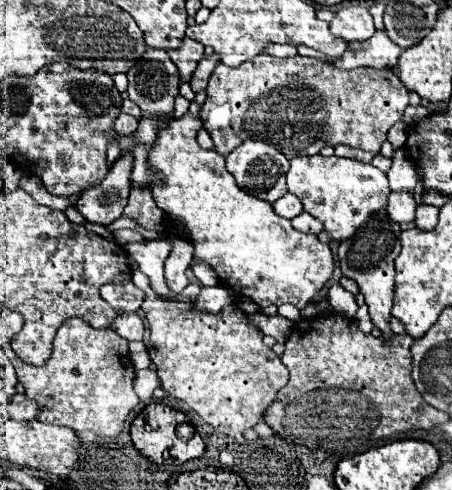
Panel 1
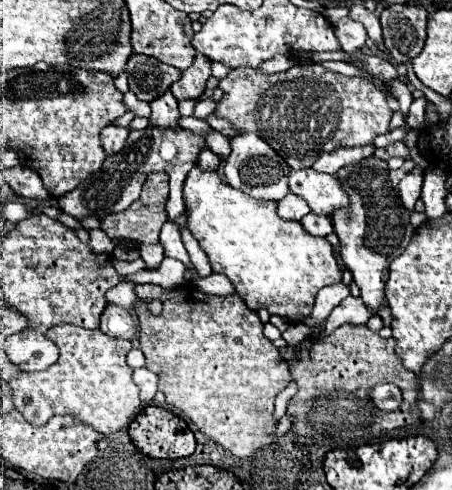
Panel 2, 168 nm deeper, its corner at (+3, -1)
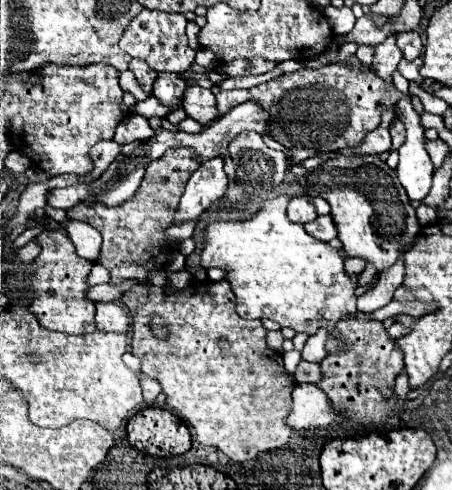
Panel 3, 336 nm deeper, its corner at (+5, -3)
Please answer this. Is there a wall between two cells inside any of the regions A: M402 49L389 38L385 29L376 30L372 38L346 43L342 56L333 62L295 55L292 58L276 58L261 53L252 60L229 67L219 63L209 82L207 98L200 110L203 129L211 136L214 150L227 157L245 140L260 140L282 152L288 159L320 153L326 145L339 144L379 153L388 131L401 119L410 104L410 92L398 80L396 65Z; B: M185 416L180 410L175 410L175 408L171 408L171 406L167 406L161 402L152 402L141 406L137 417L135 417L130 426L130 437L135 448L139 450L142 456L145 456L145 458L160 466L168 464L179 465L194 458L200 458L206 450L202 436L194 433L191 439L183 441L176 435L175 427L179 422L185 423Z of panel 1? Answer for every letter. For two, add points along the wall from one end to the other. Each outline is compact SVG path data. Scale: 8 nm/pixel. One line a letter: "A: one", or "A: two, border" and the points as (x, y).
A: two, border (331, 62), (340, 69), (352, 69), (358, 66), (394, 68)
B: one

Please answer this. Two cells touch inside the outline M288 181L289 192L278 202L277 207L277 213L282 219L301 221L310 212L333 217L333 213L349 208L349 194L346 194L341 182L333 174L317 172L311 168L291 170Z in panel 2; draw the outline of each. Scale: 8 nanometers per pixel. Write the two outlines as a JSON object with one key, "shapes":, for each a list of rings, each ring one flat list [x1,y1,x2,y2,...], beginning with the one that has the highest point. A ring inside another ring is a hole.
{"shapes":[[[311,168,291,170,288,181,289,192,303,197,311,213,333,217,333,213,349,208,349,194,333,174]],[[288,192,278,202,277,213,282,219,290,221,301,221,302,217,311,212,310,206,303,200,303,197]]]}

